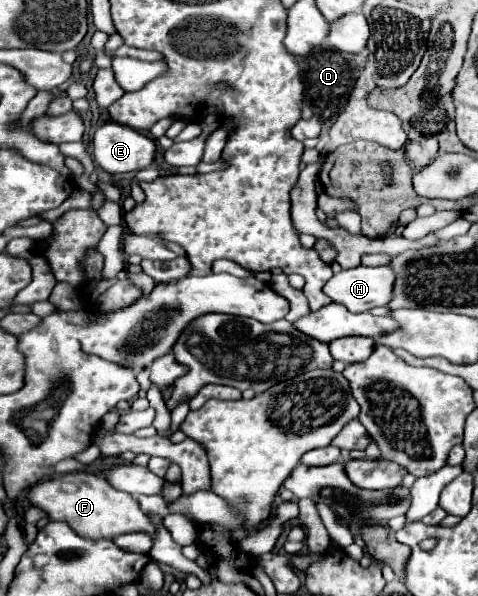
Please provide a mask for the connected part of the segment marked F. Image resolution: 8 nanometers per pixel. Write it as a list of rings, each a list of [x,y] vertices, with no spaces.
[[[88,471],[54,475],[48,481],[40,481],[26,493],[26,501],[30,503],[30,507],[38,507],[40,511],[44,511],[50,521],[66,521],[82,537],[114,539],[122,533],[132,531],[148,531],[150,535],[154,535],[150,519],[144,515],[132,495],[108,487],[108,481],[104,477]]]

